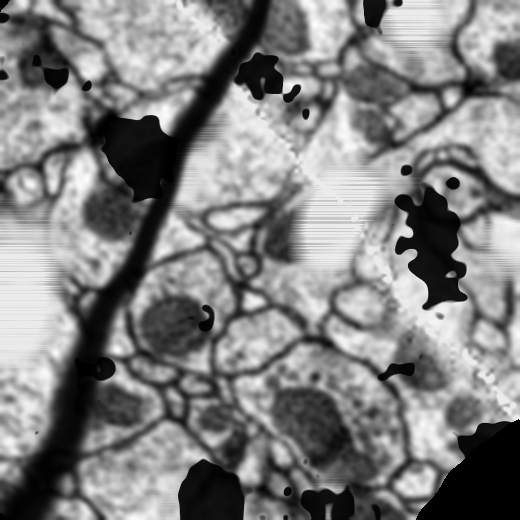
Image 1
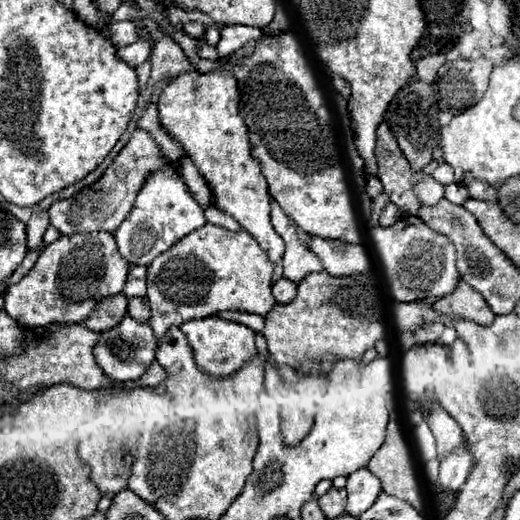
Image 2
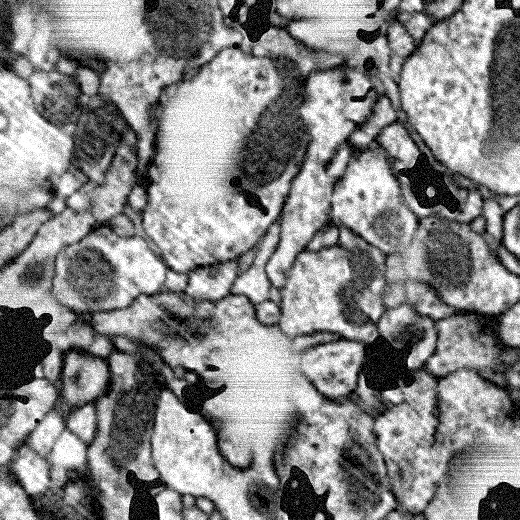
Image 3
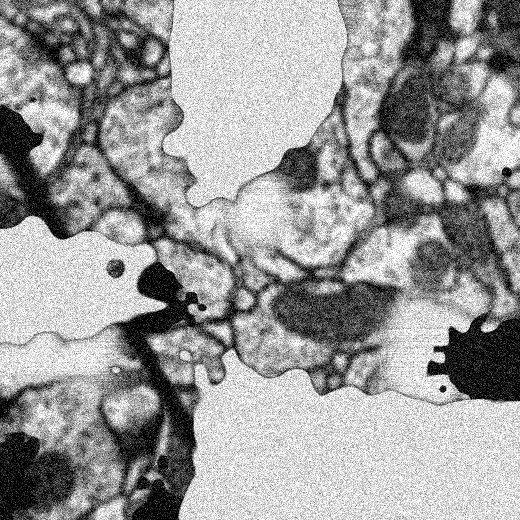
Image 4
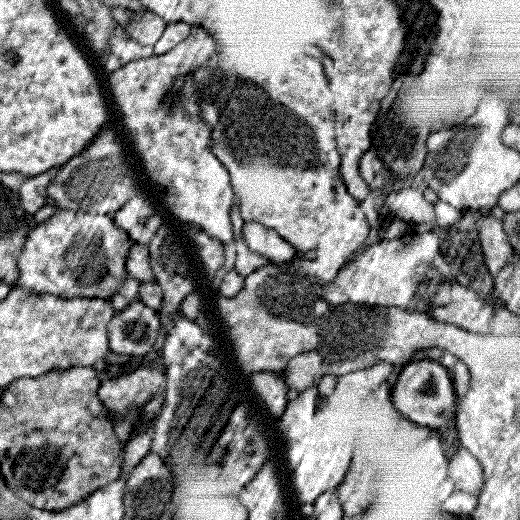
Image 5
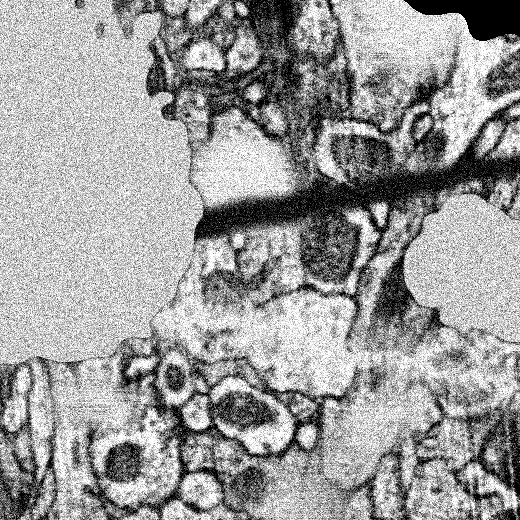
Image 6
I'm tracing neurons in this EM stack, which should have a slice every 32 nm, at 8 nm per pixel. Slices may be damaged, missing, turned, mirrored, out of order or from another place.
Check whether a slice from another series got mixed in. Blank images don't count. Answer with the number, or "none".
6

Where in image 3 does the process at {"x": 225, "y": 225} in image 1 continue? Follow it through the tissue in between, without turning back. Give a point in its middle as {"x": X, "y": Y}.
{"x": 215, "y": 282}

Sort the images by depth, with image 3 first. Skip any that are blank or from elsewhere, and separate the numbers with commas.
3, 2, 4, 5, 1

